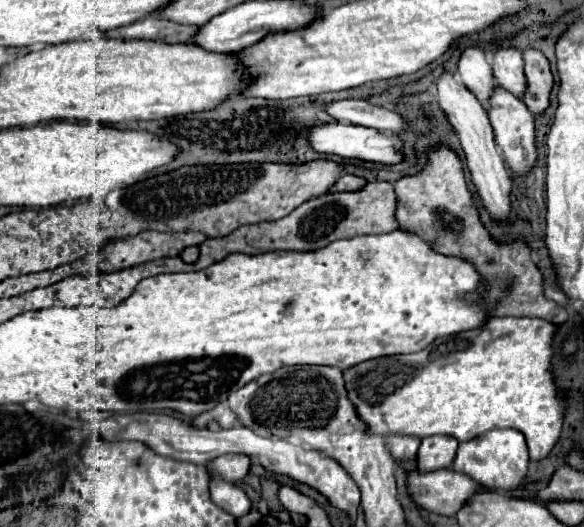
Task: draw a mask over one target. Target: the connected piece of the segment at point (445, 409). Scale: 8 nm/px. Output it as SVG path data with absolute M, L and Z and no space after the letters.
M488 318L482 326L472 328L472 330L464 330L452 336L438 338L434 340L428 348L416 352L416 354L396 354L396 356L384 356L384 358L374 358L368 362L362 362L358 366L346 368L344 370L344 382L346 382L346 390L348 390L348 398L356 408L356 416L366 424L366 432L368 434L378 434L378 436L392 436L392 434L404 434L404 436L418 436L418 438L428 438L428 436L452 436L458 442L466 442L472 440L488 430L494 428L514 428L518 432L522 432L526 436L526 444L528 444L528 452L530 452L530 462L538 462L542 458L546 458L552 450L552 446L558 442L560 438L560 430L562 430L562 416L564 416L564 404L562 398L552 382L552 374L550 374L550 358L552 358L552 334L554 334L554 326L546 320L538 320L538 318Z

